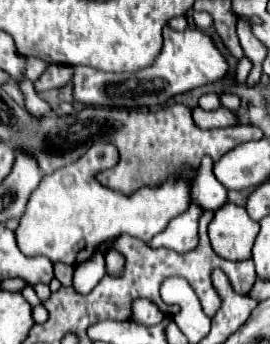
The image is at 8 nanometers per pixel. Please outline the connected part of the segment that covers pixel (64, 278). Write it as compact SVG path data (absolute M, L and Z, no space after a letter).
M57 262L53 264L54 267L54 275L59 280L63 287L72 286L73 279L73 267L67 266L61 262Z

